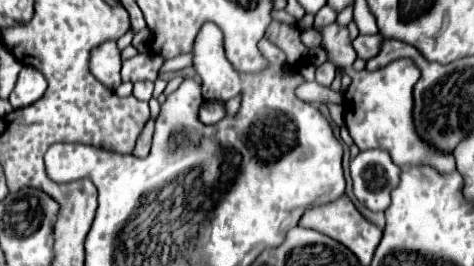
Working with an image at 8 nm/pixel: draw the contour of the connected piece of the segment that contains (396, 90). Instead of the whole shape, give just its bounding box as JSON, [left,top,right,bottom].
[344,58,454,174]

